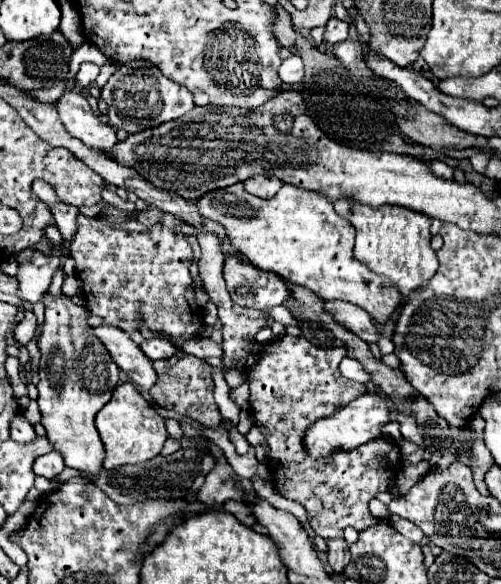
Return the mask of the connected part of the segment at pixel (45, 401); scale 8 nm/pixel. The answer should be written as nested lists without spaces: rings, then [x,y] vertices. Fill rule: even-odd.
[[[43,294],[43,304],[45,304],[45,322],[43,322],[41,336],[37,338],[41,350],[41,362],[39,362],[41,382],[37,384],[37,392],[39,392],[37,404],[41,410],[41,424],[47,430],[45,436],[53,444],[53,450],[63,456],[65,466],[79,470],[79,474],[87,482],[91,482],[91,478],[101,472],[103,454],[105,454],[101,438],[95,428],[95,414],[109,402],[115,386],[119,384],[119,368],[113,364],[105,346],[101,346],[101,342],[95,336],[91,336],[87,324],[87,316],[89,316],[87,308],[73,304],[63,294],[59,298],[51,294]]]

